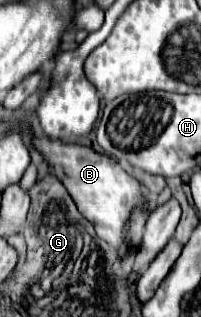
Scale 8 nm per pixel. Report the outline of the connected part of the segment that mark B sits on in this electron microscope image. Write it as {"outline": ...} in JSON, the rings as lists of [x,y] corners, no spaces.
{"outline":[[[34,137],[34,147],[50,165],[50,173],[62,181],[62,185],[74,199],[78,211],[94,225],[98,237],[108,241],[116,251],[122,251],[126,245],[124,225],[130,219],[132,209],[146,201],[140,183],[134,177],[130,177],[118,165],[116,159],[96,153],[92,147],[52,141],[48,137]]]}

